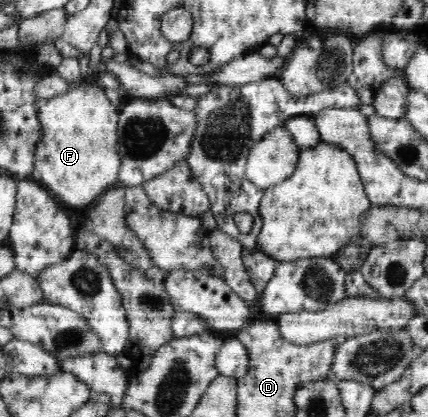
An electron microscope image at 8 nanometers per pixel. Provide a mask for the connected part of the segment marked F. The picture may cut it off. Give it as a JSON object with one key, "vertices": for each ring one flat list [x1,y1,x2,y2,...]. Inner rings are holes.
{"vertices":[[80,81,77,89,73,89,71,93,57,95,57,97,53,97,53,99,45,101,45,105,41,105,41,107,36,109,36,111,36,117,40,122,41,127,41,137,40,141,36,145,36,153,34,156,35,164,31,179,37,181,45,190,50,190,51,193,55,194,55,197,59,197,59,201,73,209,83,209,83,207,87,206,89,203,95,202,101,194,105,193,105,190,119,186,119,178,117,178,117,174,119,174,121,168,121,157,119,156,118,151,118,117,120,113,117,113,117,109,111,105,111,101,109,101,109,99,107,99,107,95,103,93,103,89,99,89,99,87,97,87,97,83,83,85]]}

